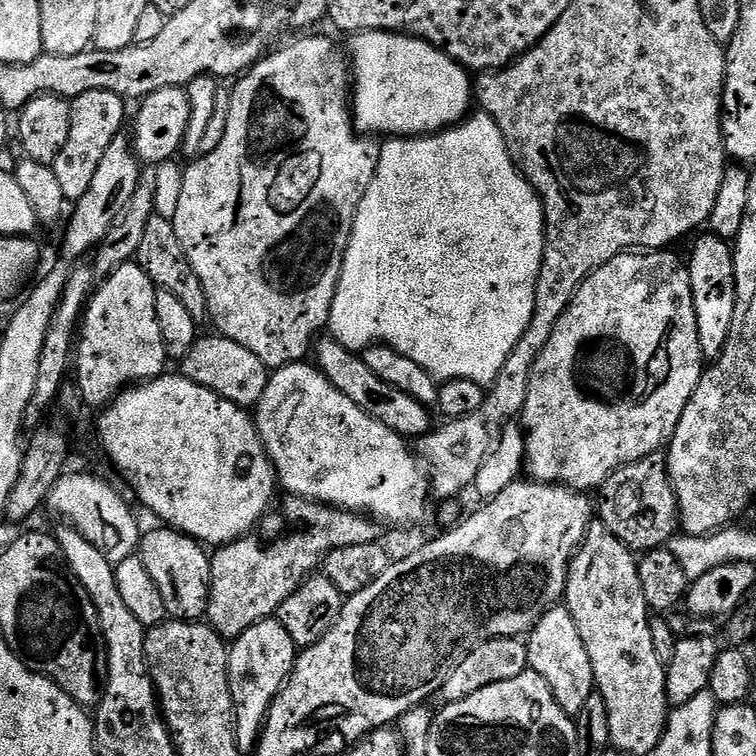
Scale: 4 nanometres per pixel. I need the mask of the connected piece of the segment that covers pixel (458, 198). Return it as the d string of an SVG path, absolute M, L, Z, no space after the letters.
M480 110L469 115L456 127L446 128L443 132L411 138L385 139L380 144L378 170L354 218L327 331L331 339L346 346L350 352L360 354L364 349L373 346L393 348L398 354L410 358L410 362L418 362L418 366L422 366L422 370L426 370L437 381L468 378L470 382L490 386L498 378L498 372L505 365L506 358L510 358L510 350L518 346L518 338L522 338L522 334L526 334L526 326L530 326L530 318L534 314L534 290L538 282L538 270L542 266L543 253L544 207L540 196L512 161L506 138L502 138L502 130L498 130L494 118Z

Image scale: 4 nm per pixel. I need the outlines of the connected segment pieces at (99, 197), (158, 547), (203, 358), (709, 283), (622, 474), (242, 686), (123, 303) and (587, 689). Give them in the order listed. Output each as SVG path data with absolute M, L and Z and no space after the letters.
M121 134L110 142L110 150L106 150L106 158L102 158L98 171L90 182L90 190L82 194L82 198L75 201L76 208L67 217L68 229L64 232L64 252L68 256L84 256L91 253L106 238L110 226L124 210L130 198L134 198L134 190L142 187L140 180L142 165L136 158L133 145L127 135Z
M156 526L153 532L145 531L140 538L138 555L142 566L146 566L150 578L154 578L154 583L158 585L158 590L162 594L162 602L166 602L166 610L169 617L174 620L190 620L200 622L207 617L208 599L210 598L210 586L212 585L212 557L209 549L192 536L180 532L177 528L167 526Z
M219 334L211 335L201 335L190 354L186 354L182 361L182 375L242 409L255 409L268 385L270 370L262 362L262 358L258 358L258 354L250 354L246 346L238 346L238 342Z
M711 234L699 236L691 241L692 253L686 256L686 263L694 294L694 314L698 318L700 353L705 361L715 362L726 346L726 338L730 338L730 326L734 326L736 257L733 245L729 241Z
M653 454L633 464L627 464L609 478L599 489L598 520L626 547L640 554L663 549L678 532L676 491L668 477L665 457Z
M276 618L259 620L231 641L228 649L228 681L234 709L236 741L242 754L255 753L260 733L264 731L264 719L268 717L276 695L288 683L297 655L295 642Z
M135 262L123 264L101 284L104 285L101 288L99 285L93 291L84 309L78 339L74 345L74 383L85 405L89 409L96 408L95 410L107 408L126 388L165 375L164 364L169 363L166 346L162 342L162 330L158 330L158 289L155 282L146 274L146 270L142 270Z
M567 607L549 608L536 627L527 633L526 643L529 669L546 678L546 686L550 686L558 706L562 706L567 716L579 716L582 706L586 706L586 698L594 695L596 679L590 666L590 654L586 654L586 646L578 634L578 626Z

